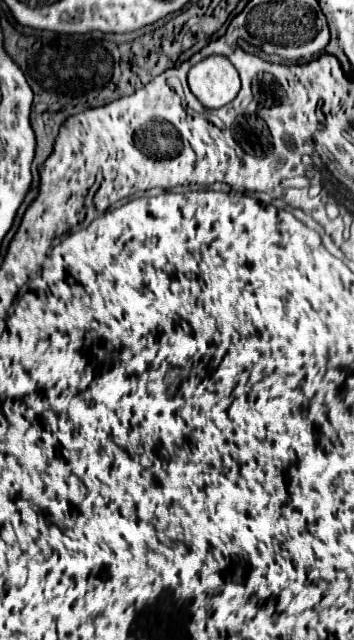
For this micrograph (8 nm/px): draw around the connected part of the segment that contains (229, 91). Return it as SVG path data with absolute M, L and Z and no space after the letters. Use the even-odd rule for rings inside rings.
M206 57L190 69L188 85L208 109L218 109L238 95L240 77L226 57Z

